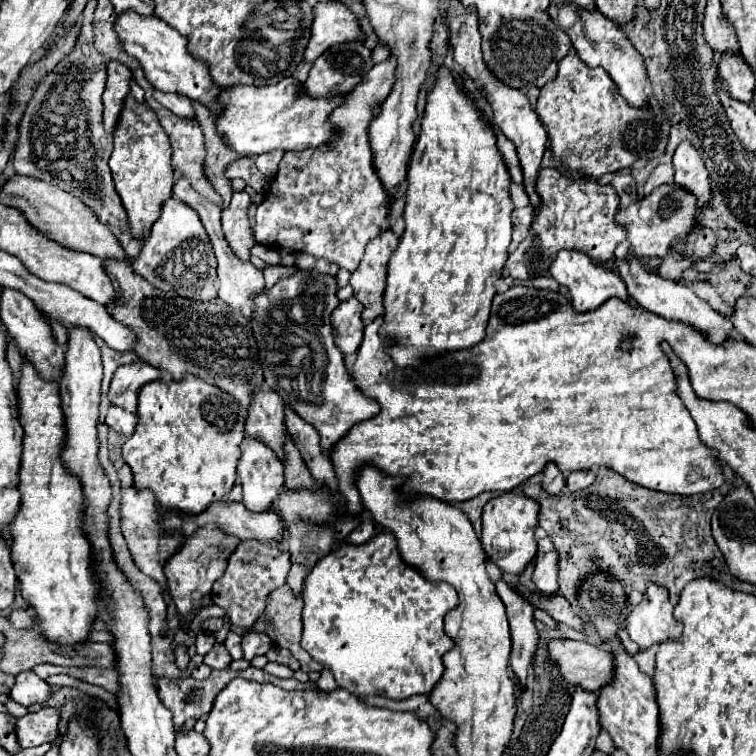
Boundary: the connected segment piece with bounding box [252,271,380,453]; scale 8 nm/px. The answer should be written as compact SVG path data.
M298 271L294 277L278 281L272 289L258 293L252 315L266 385L280 393L286 405L318 429L324 453L344 437L346 429L380 411L374 399L364 397L356 389L344 367L342 353L334 345L330 313L338 303L334 277L318 271Z

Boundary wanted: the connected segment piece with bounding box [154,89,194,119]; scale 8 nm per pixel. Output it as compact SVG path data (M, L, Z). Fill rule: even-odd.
M160 89L154 91L154 97L156 97L162 105L166 105L166 109L170 109L172 113L178 113L178 115L182 115L182 117L194 119L194 113L192 113L194 109L192 109L192 103L190 103L188 97L178 95L178 93L164 93L164 91L160 91Z

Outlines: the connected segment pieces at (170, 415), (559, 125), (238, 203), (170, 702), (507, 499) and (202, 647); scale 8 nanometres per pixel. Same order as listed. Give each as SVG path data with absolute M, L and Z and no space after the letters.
M186 375L182 381L154 381L138 391L138 425L134 435L124 443L122 457L134 473L138 489L150 489L162 511L180 509L182 513L202 513L210 503L220 501L236 481L240 443L244 439L244 419L240 403L220 387L212 387L200 377Z
M566 55L558 65L558 77L540 89L536 113L548 133L550 151L568 173L600 177L628 167L640 157L654 159L664 153L668 121L658 111L630 107L602 67L586 67L578 55Z
M240 191L232 195L230 207L222 211L224 237L232 253L242 261L250 261L250 249L256 245L254 233L248 223L248 205L250 197L244 191Z
M248 667L244 671L232 671L232 669L214 669L210 673L208 679L194 679L194 677L178 677L178 679L166 679L166 677L156 677L156 689L158 689L158 697L160 701L174 713L174 729L180 731L184 727L184 723L188 719L200 719L202 715L206 715L210 709L212 709L212 703L214 703L214 697L218 695L218 691L232 679L236 677L244 677L244 679L252 679L252 681L258 681L258 683L274 683L282 689L318 689L316 683L308 681L308 683L300 683L296 679L278 679L278 677L272 677L268 675L264 669L256 669L256 667Z
M504 493L490 499L484 505L482 513L482 547L502 573L506 575L520 575L530 559L536 555L536 539L534 529L538 525L538 511L540 505L524 493Z
M200 632L196 635L196 652L199 655L205 656L210 649L214 646L216 643L215 637L210 632Z

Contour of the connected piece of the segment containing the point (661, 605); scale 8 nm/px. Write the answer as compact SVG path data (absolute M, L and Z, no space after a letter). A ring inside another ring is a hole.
M648 585L644 599L628 615L628 635L640 647L648 649L654 643L678 639L682 625L672 617L672 603L664 587Z

